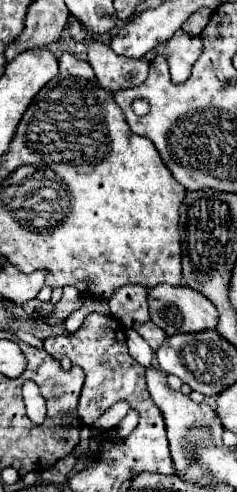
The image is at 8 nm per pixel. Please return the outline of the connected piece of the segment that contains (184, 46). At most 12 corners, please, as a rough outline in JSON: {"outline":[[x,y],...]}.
{"outline":[[178,30],[158,42],[156,54],[166,58],[172,82],[190,76],[202,54],[200,36]]}

